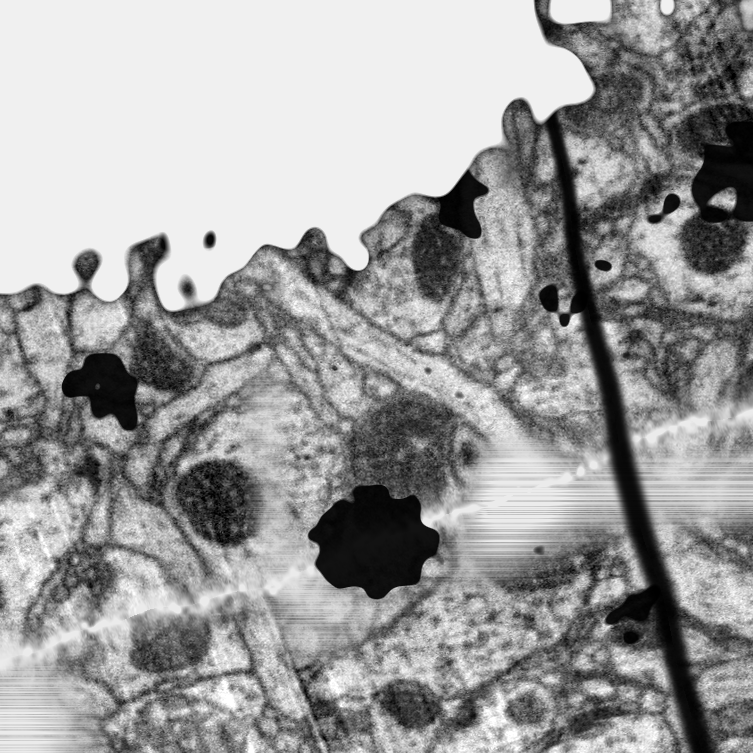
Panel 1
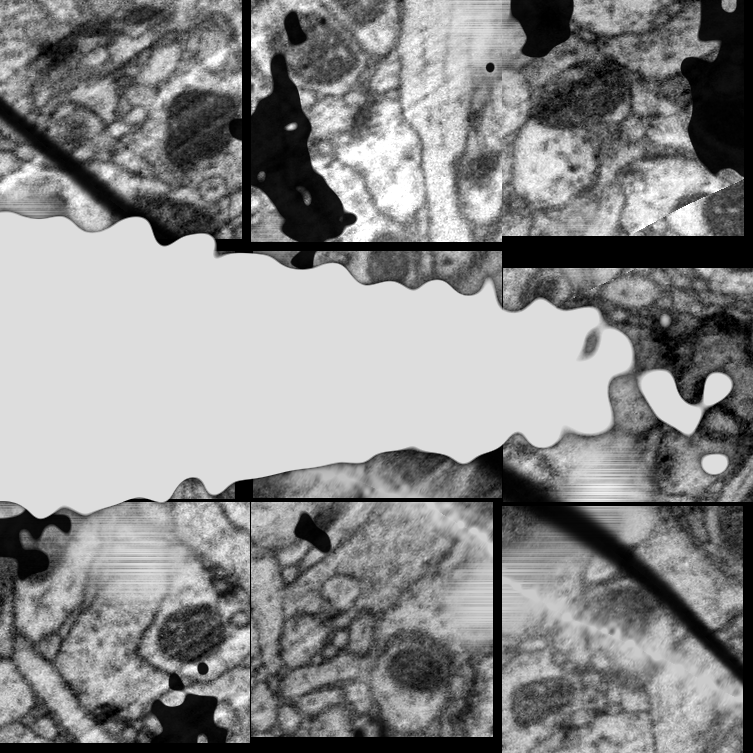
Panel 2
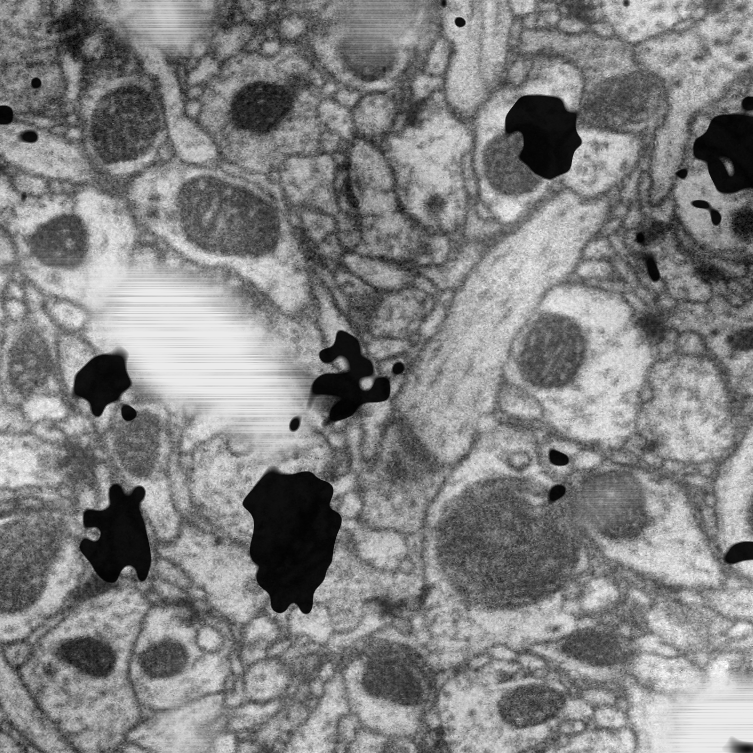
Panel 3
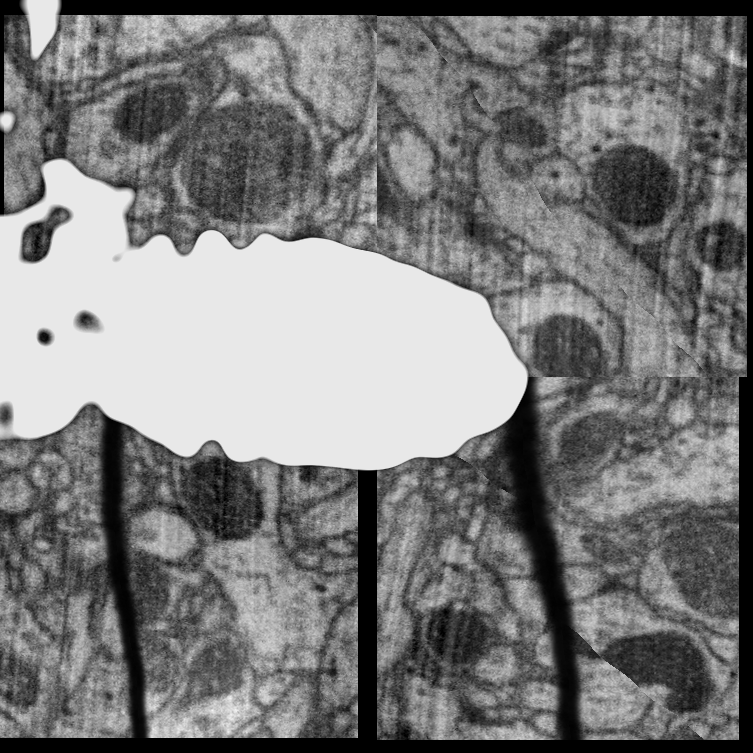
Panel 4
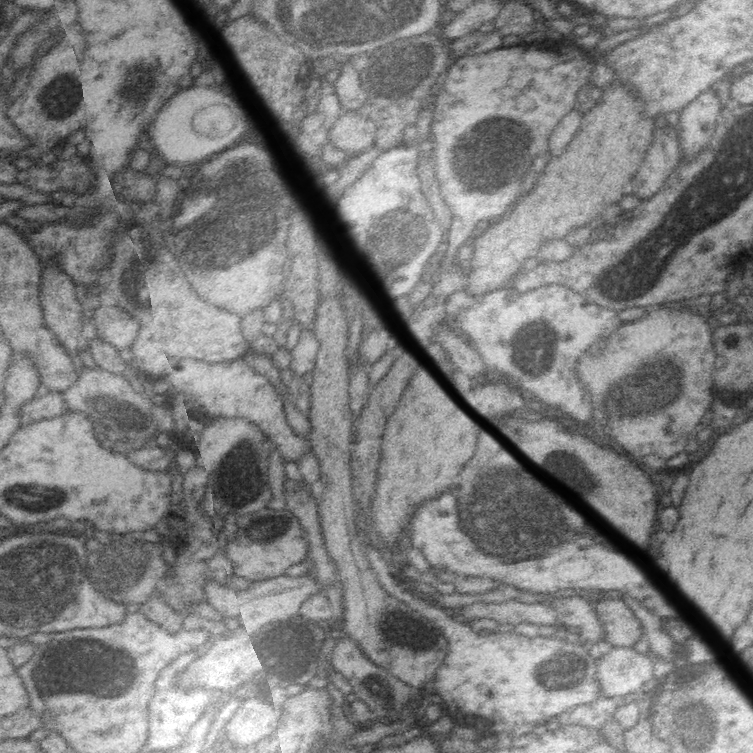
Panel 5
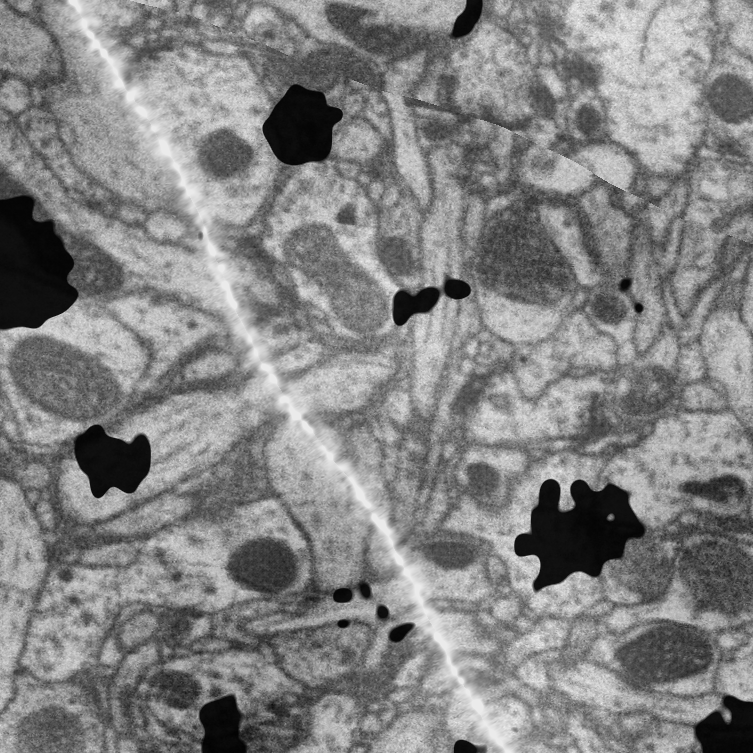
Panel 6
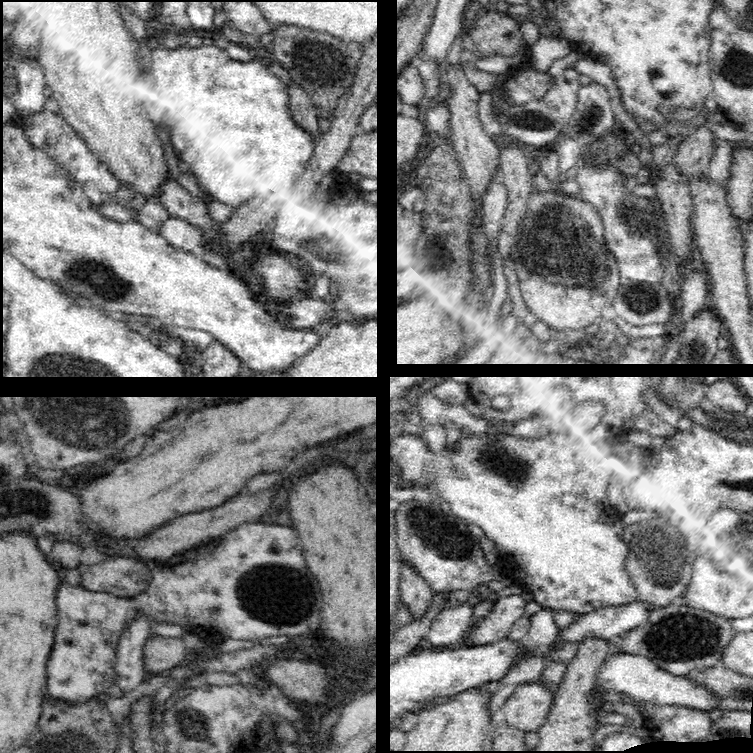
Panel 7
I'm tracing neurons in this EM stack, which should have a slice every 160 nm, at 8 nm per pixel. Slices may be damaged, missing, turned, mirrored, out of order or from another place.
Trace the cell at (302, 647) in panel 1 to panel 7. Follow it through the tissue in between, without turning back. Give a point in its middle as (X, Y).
(526, 709)

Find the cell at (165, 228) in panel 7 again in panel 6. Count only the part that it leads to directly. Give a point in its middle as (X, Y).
(162, 227)

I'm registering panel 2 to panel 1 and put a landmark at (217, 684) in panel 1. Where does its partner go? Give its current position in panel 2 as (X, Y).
(232, 671)

